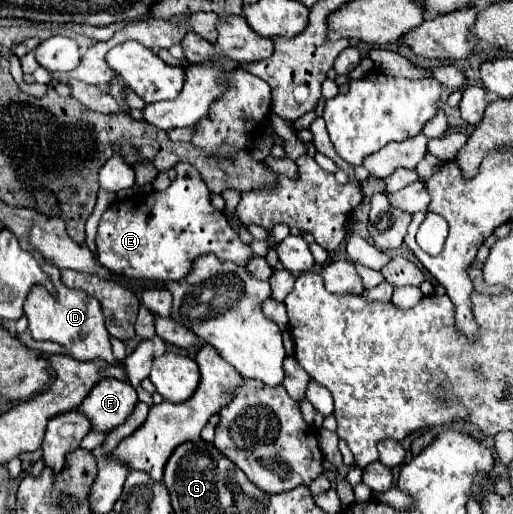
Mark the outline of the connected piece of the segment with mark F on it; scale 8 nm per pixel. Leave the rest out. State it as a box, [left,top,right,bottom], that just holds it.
[77,379,137,433]

